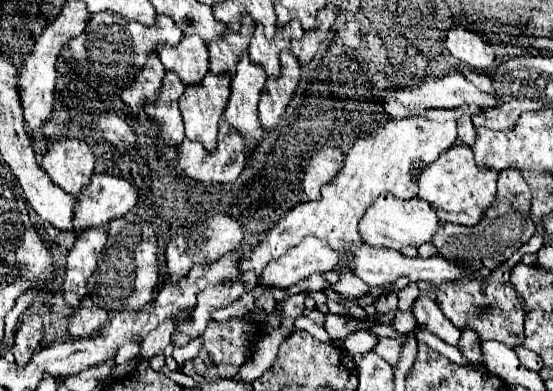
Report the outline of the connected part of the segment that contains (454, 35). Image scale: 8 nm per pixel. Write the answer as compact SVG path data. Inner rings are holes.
M456 25L448 31L446 47L458 61L466 63L468 67L472 67L476 71L490 69L496 59L492 47L480 35L468 31L462 25Z

